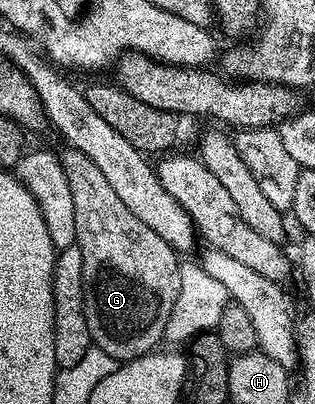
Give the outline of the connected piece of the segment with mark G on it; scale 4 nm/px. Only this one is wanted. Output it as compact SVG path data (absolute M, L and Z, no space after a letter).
M64 150L61 158L65 179L73 193L73 217L75 218L75 241L81 249L83 262L83 296L85 317L89 325L92 344L100 347L117 361L136 359L148 355L164 342L167 322L173 313L173 305L179 292L179 269L181 259L145 221L133 217L133 212L118 199L117 193L105 181L101 169L80 151Z

